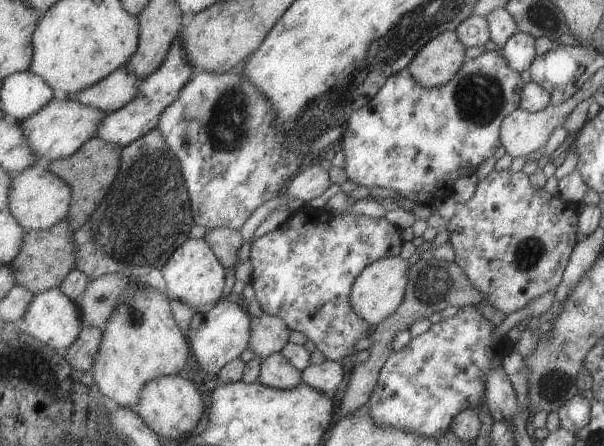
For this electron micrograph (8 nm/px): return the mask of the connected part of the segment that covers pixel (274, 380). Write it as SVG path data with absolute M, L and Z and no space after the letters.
M278 352L262 359L257 382L275 389L291 389L301 382L300 372Z

